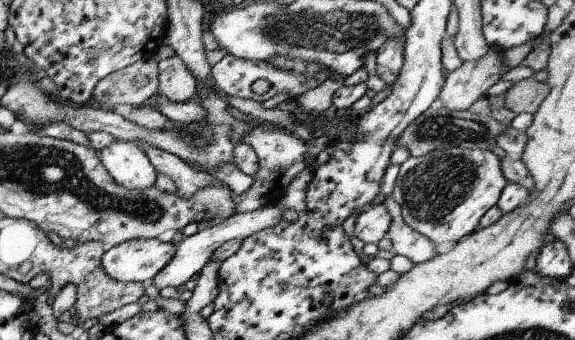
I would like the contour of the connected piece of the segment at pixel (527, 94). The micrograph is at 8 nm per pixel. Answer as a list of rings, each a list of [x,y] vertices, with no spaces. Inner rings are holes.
[[[528,76],[521,81],[515,81],[504,95],[503,103],[507,109],[519,112],[536,112],[539,104],[546,98],[549,88],[546,82],[536,81]]]

